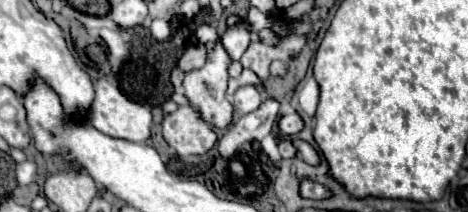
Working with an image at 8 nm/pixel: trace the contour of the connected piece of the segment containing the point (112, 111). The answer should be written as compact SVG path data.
M98 79L94 83L94 101L86 111L86 121L90 125L94 125L98 131L110 135L110 137L120 137L120 139L128 139L128 141L136 141L142 143L150 137L150 125L152 125L152 113L146 105L134 103L128 97L124 97L118 87L110 85L106 79Z

